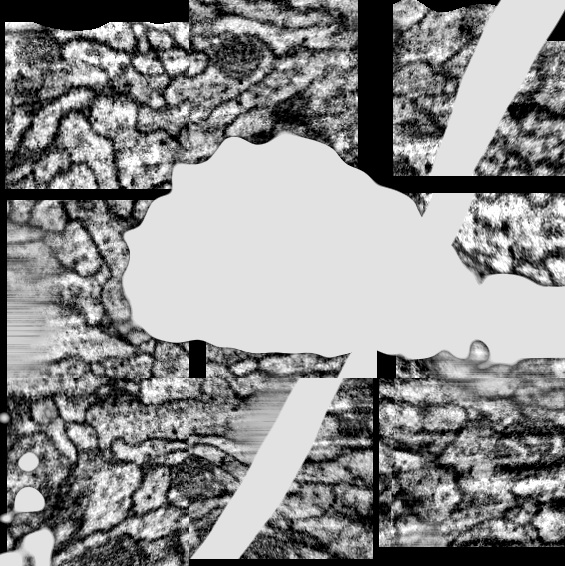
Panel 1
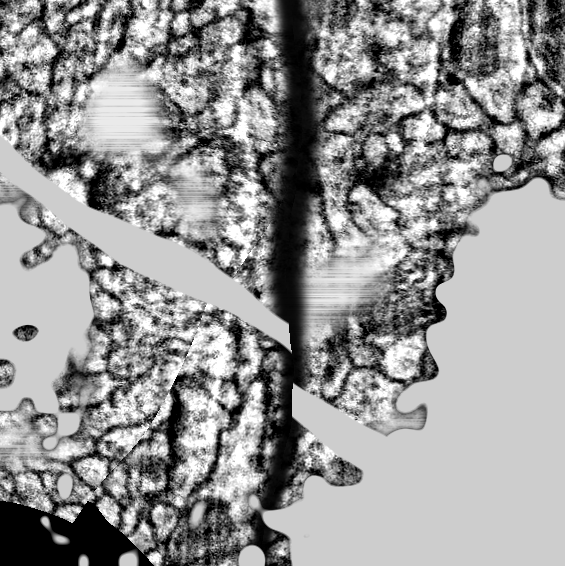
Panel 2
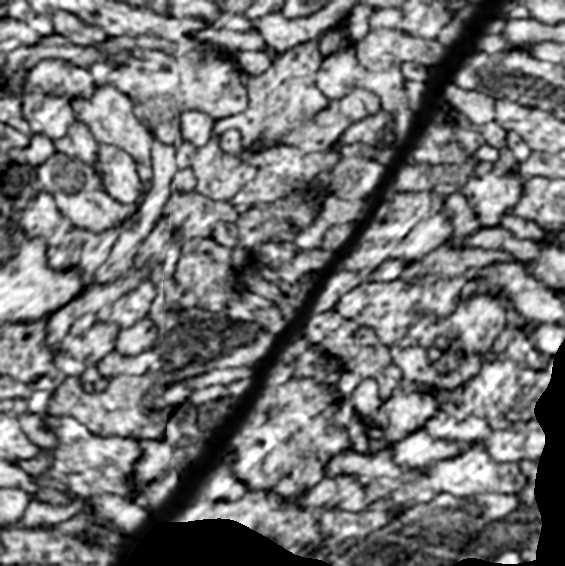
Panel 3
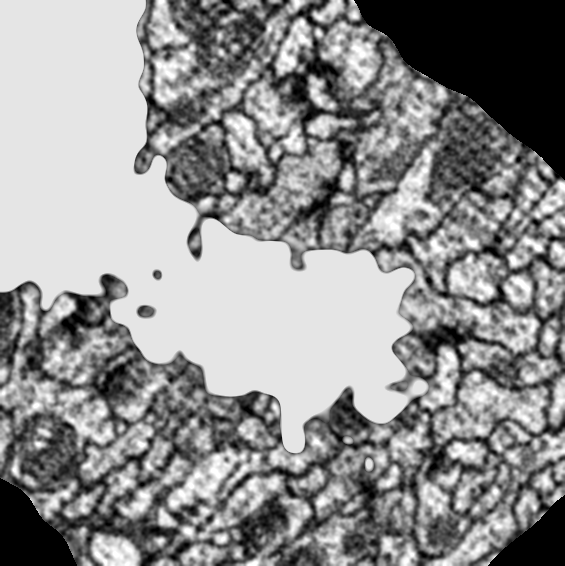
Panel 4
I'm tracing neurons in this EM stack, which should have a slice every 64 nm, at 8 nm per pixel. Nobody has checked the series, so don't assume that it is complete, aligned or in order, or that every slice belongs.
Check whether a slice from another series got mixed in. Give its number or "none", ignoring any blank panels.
none

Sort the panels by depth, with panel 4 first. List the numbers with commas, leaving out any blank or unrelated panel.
4, 1, 2, 3

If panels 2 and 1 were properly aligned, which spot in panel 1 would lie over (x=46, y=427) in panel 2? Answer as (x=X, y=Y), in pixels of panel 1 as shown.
(x=79, y=183)

